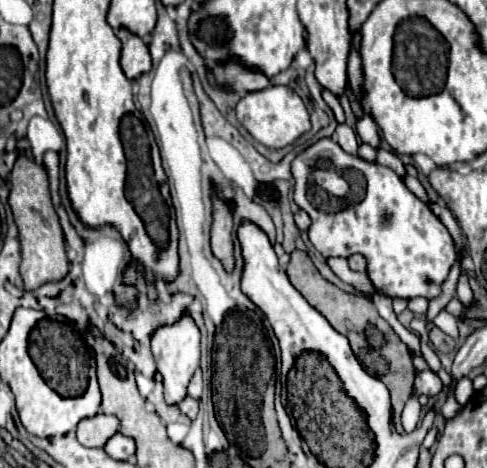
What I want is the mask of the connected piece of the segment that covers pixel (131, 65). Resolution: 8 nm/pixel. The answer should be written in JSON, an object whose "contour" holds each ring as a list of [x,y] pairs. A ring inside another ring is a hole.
{"contour":[[[120,28],[116,32],[116,36],[122,42],[122,58],[120,58],[120,66],[126,74],[128,80],[138,78],[140,74],[148,72],[152,68],[150,64],[150,54],[148,54],[148,46],[132,32],[128,32],[126,28]]]}

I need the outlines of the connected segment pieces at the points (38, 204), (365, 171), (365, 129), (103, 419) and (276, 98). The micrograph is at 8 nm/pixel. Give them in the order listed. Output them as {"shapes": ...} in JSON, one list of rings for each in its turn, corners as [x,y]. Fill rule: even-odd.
{"shapes":[[[[20,156],[10,172],[10,196],[8,196],[14,222],[18,226],[18,238],[22,246],[22,264],[20,276],[24,290],[32,292],[48,282],[60,282],[68,274],[68,258],[64,250],[64,234],[58,222],[58,216],[52,208],[48,192],[48,176],[44,166]]],[[[322,138],[294,158],[292,176],[296,180],[294,202],[310,214],[312,226],[308,230],[308,236],[324,258],[345,258],[345,252],[362,254],[368,260],[368,278],[372,280],[374,288],[390,298],[398,296],[410,300],[424,297],[431,300],[440,296],[441,285],[456,260],[454,240],[448,228],[424,202],[420,202],[406,188],[404,180],[394,170],[384,168],[376,162],[366,162],[358,156],[350,156],[332,138]],[[384,216],[388,216],[386,224],[382,222]]],[[[362,112],[362,116],[356,120],[356,132],[358,132],[360,140],[366,142],[366,144],[370,144],[372,148],[378,150],[378,148],[382,146],[382,144],[380,144],[380,136],[378,136],[376,120],[374,120],[370,114]]],[[[96,414],[92,418],[84,418],[78,424],[76,436],[82,446],[88,448],[104,448],[106,442],[118,432],[118,420],[116,416],[108,414]]],[[[268,86],[264,92],[250,92],[236,106],[238,122],[264,146],[286,148],[310,130],[310,116],[302,98],[290,86]]]]}

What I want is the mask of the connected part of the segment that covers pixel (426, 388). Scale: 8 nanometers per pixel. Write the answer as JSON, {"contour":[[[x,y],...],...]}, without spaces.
{"contour":[[[422,370],[416,374],[414,382],[416,394],[426,394],[426,396],[436,396],[442,390],[442,380],[432,372],[432,370]]]}

